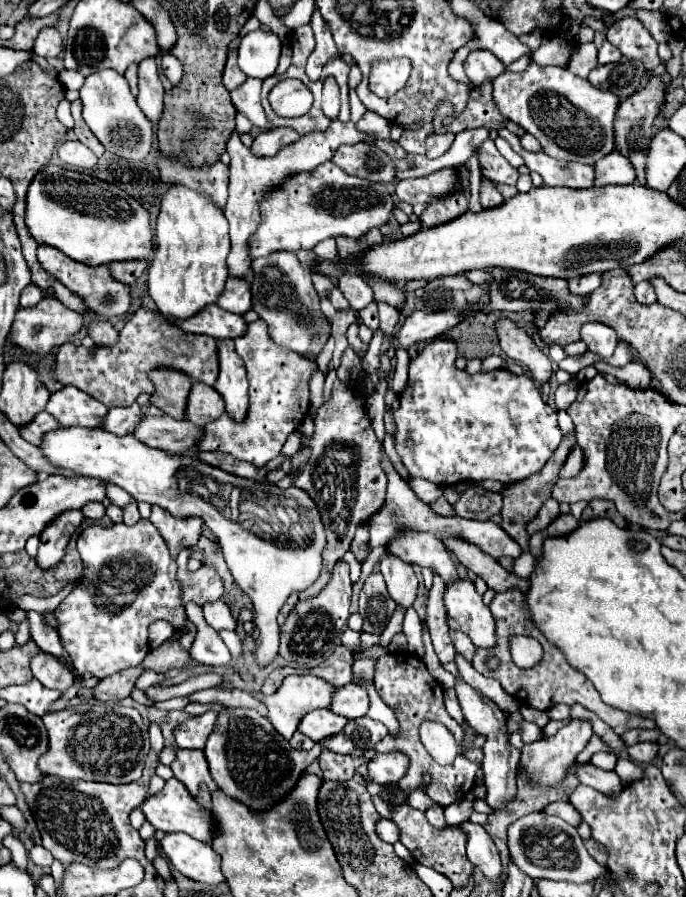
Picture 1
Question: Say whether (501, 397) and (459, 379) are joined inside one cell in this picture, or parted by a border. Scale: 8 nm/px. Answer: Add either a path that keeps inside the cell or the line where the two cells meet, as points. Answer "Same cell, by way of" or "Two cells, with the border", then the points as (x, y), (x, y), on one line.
Same cell, by way of (479, 395)

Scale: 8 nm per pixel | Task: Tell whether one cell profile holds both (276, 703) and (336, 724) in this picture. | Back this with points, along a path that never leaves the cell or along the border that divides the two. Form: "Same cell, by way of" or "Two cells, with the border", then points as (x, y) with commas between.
Two cells, with the border (298, 730), (300, 721), (309, 712), (311, 712), (311, 710), (316, 710), (319, 708), (330, 709)

